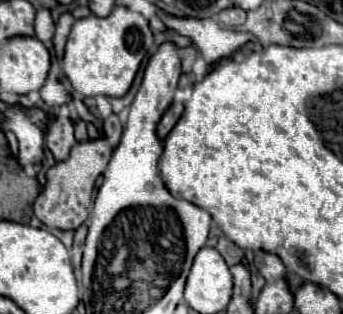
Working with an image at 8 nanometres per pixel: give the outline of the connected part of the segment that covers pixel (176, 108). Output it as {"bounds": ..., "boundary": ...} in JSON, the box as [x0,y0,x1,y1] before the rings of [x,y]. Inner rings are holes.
{"bounds":[157,103,183,139],"boundary":[[[171,103],[171,107],[163,113],[161,121],[157,123],[157,137],[159,139],[163,139],[173,129],[173,125],[179,121],[181,113],[183,113],[183,105],[181,103]]]}

